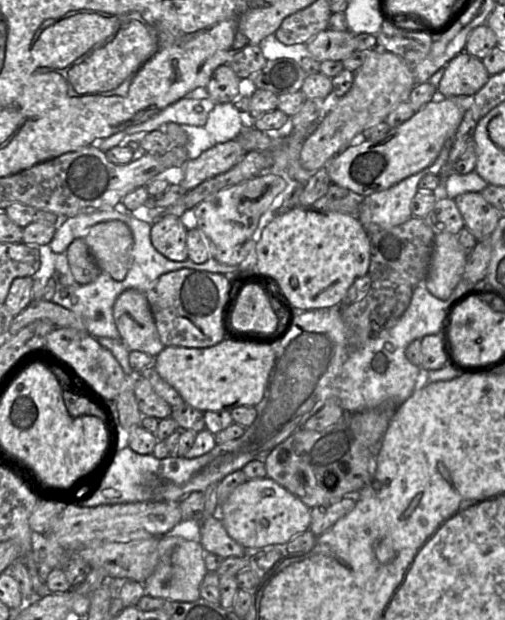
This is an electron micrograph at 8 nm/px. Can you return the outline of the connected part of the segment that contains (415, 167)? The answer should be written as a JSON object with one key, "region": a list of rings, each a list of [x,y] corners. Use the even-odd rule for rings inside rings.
{"region":[[[437,96],[424,105],[408,121],[390,131],[379,140],[361,137],[324,166],[331,183],[361,196],[369,196],[391,188],[402,180],[432,165],[445,142],[454,138],[464,117],[464,110],[456,99]]]}

